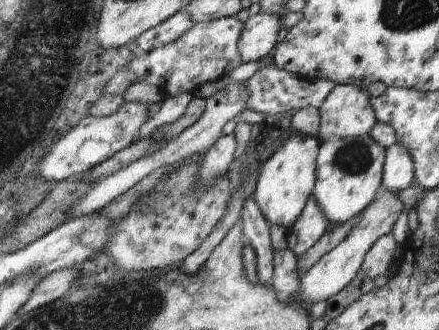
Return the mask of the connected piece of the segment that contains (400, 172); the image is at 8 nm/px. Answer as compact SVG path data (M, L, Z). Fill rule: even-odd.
M398 142L385 149L382 165L381 190L400 192L413 183L413 160L408 150Z

